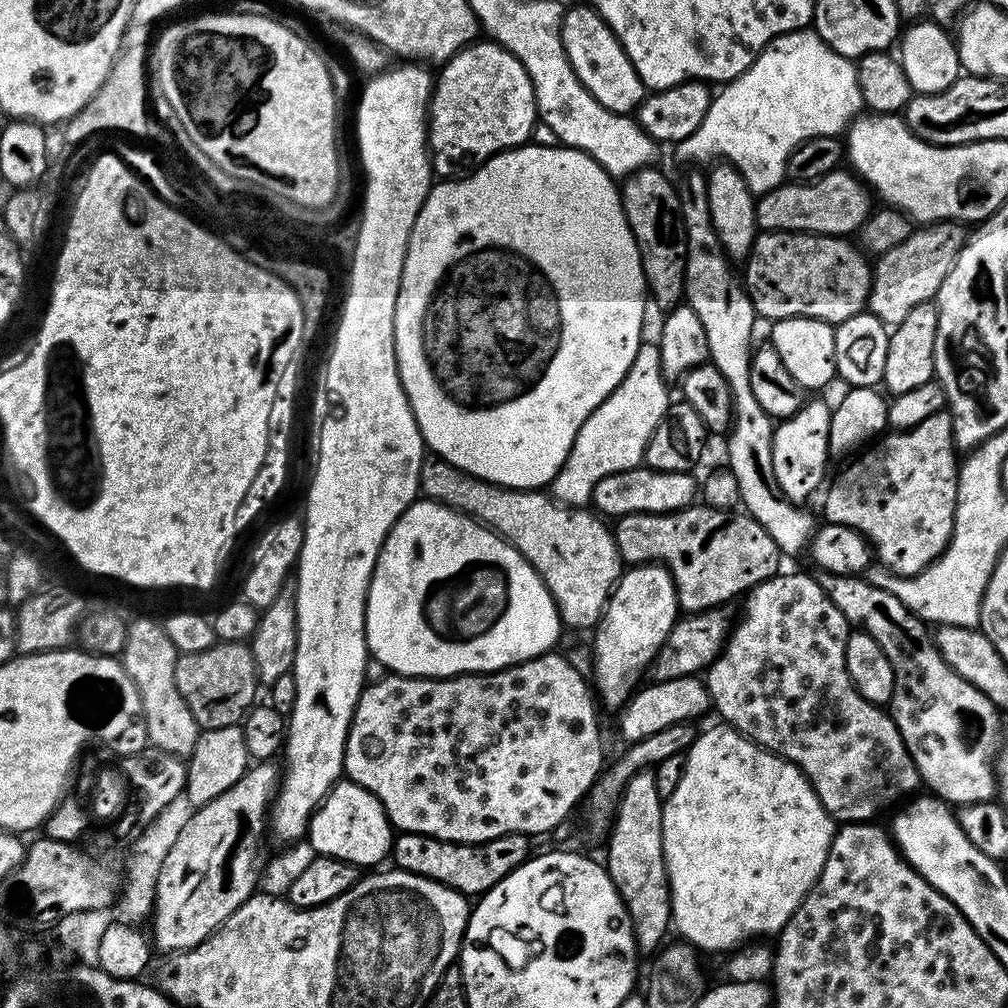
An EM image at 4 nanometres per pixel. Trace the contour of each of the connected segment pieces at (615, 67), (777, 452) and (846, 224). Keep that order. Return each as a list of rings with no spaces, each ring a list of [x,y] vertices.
[[[580,2],[571,8],[565,7],[564,17],[560,20],[560,37],[562,50],[566,50],[566,58],[582,86],[606,110],[621,114],[632,114],[644,101],[646,89],[642,78],[638,78],[638,70],[634,70],[634,62],[626,54],[622,42],[610,30],[610,26],[586,2]]]
[[[809,399],[802,406],[802,410],[798,410],[798,414],[794,414],[788,420],[779,421],[773,427],[774,478],[778,478],[778,486],[782,486],[788,500],[804,502],[807,496],[821,491],[825,483],[824,471],[828,468],[828,460],[830,461],[828,439],[831,421],[832,408],[820,400]]]
[[[842,171],[829,172],[809,183],[786,182],[774,191],[763,193],[755,203],[755,222],[766,232],[806,232],[841,238],[855,233],[872,212],[872,196],[853,173]]]

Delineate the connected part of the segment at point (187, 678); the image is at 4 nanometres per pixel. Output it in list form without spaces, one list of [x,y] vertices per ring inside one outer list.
[[[213,642],[201,652],[177,655],[174,682],[178,686],[178,694],[182,694],[182,702],[186,702],[201,729],[240,724],[257,699],[258,677],[252,649],[244,642]]]

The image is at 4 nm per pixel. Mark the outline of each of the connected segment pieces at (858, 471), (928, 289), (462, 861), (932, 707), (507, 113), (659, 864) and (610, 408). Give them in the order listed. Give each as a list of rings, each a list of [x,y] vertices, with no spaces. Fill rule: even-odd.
[[[947,410],[935,412],[912,428],[889,431],[889,436],[881,444],[873,443],[864,450],[869,452],[861,451],[861,456],[853,464],[846,465],[837,474],[836,481],[827,485],[828,493],[827,488],[823,493],[823,519],[827,523],[850,526],[854,531],[861,532],[874,549],[875,559],[896,576],[918,575],[929,564],[934,564],[951,541],[958,473],[958,449],[953,439],[952,417]]]
[[[941,220],[912,230],[900,245],[875,261],[867,311],[873,312],[885,326],[895,326],[906,318],[906,314],[910,314],[910,310],[914,310],[914,306],[935,301],[936,291],[942,282],[946,282],[946,274],[950,274],[965,239],[965,225],[951,220]]]
[[[400,832],[392,841],[391,859],[396,859],[395,867],[402,872],[413,872],[445,884],[455,892],[462,892],[469,898],[479,897],[490,891],[506,874],[510,874],[525,860],[529,859],[529,837],[523,832],[511,832],[485,844],[455,844],[453,840],[439,840],[433,836],[423,836],[417,832]]]
[[[824,574],[819,577],[819,581],[834,602],[834,606],[842,610],[849,625],[853,629],[870,634],[870,638],[874,638],[874,642],[882,646],[882,654],[886,654],[896,679],[890,701],[890,715],[898,726],[898,734],[902,734],[902,742],[906,742],[910,758],[914,758],[914,766],[920,771],[923,787],[939,799],[956,806],[991,801],[998,790],[994,775],[994,757],[1002,744],[1002,716],[990,702],[990,698],[986,698],[982,690],[970,686],[966,678],[962,678],[949,666],[936,649],[933,637],[927,632],[929,629],[923,620],[919,620],[898,598],[894,598],[894,595],[871,585],[859,575]]]
[[[473,42],[458,55],[450,57],[448,63],[439,69],[440,77],[437,80],[435,77],[430,92],[430,103],[426,109],[428,150],[432,171],[440,178],[459,177],[498,152],[507,152],[510,148],[529,143],[533,139],[532,127],[538,124],[534,86],[522,62],[498,43],[480,43]]]
[[[645,770],[639,772],[624,787],[620,796],[620,805],[616,808],[614,823],[607,837],[608,860],[606,867],[612,885],[628,911],[632,923],[632,932],[636,936],[636,947],[641,953],[655,953],[665,943],[664,935],[670,932],[672,923],[672,893],[668,891],[668,867],[664,865],[664,847],[662,846],[662,814],[664,813],[664,800],[658,794],[658,782],[655,771]]]
[[[641,343],[622,382],[582,422],[566,462],[550,485],[551,495],[565,506],[584,506],[591,501],[592,491],[602,478],[641,467],[646,446],[658,422],[668,412],[667,387],[660,365],[659,343]]]

